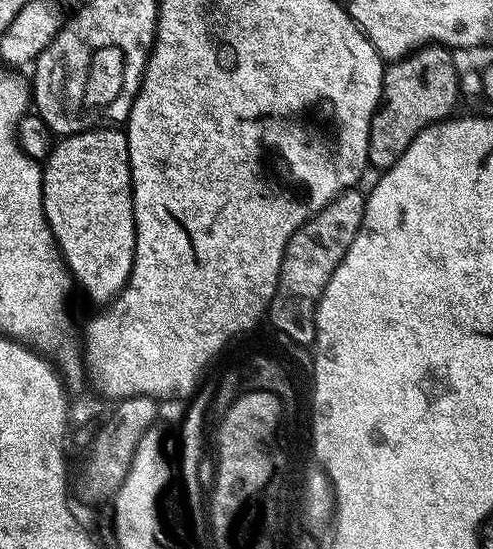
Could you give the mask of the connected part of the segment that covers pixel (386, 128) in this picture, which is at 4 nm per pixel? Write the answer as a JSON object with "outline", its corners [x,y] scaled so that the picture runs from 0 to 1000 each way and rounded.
{"outline":[[[876,78],[828,97],[811,111],[791,113],[779,124],[769,191],[748,231],[744,290],[759,306],[781,310],[797,304],[797,297],[822,282],[822,268],[830,268],[854,239],[888,220],[909,219],[925,204],[923,189],[935,184],[935,126],[923,120],[915,102],[919,97],[909,84]]]}

